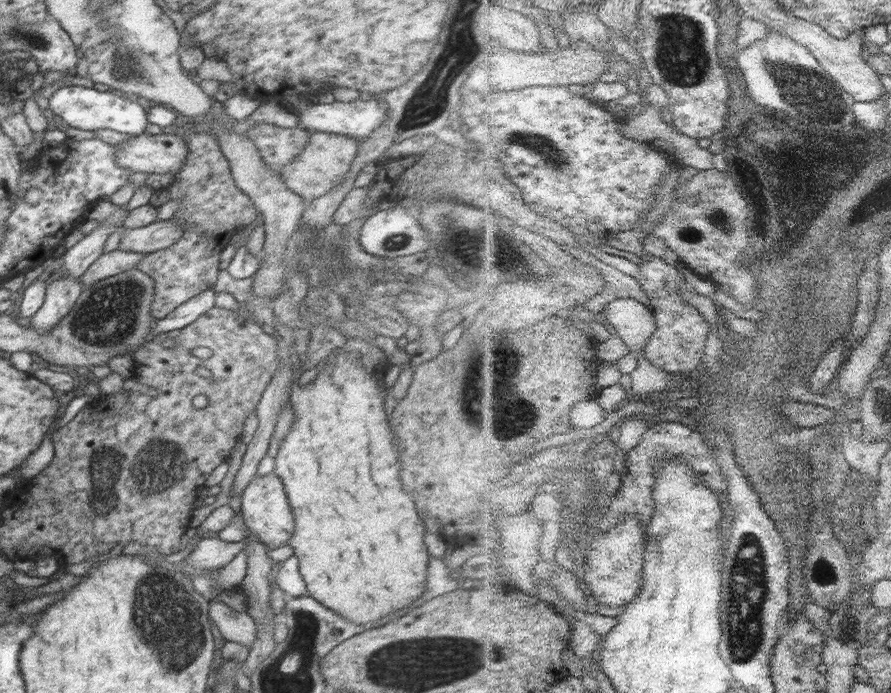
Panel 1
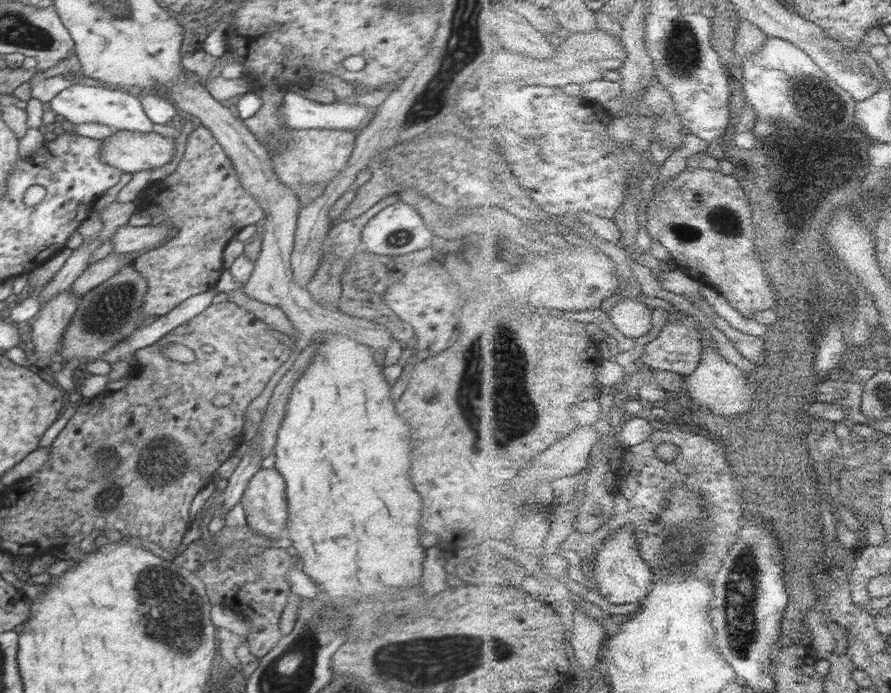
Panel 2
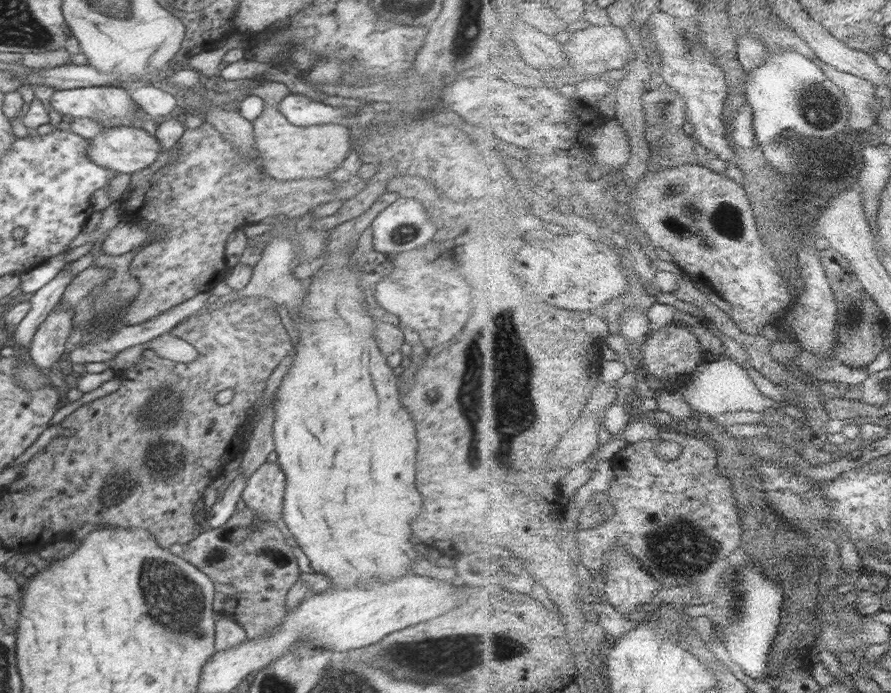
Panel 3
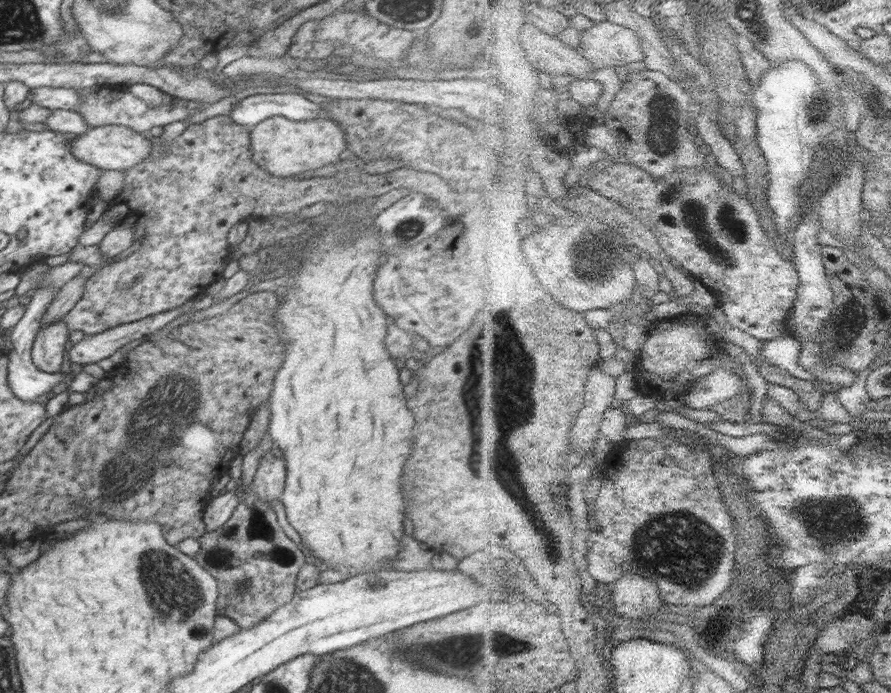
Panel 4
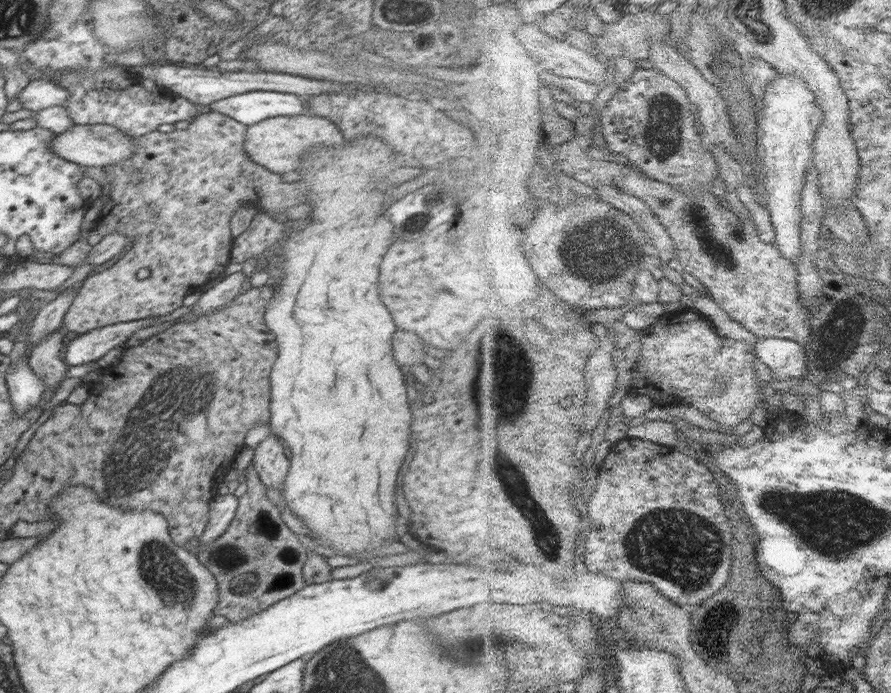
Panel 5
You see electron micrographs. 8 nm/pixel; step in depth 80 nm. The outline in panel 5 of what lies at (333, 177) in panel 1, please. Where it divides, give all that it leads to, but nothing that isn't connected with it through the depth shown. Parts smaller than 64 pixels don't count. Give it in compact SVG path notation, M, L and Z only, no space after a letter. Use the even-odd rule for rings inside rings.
M316 115L276 116L246 128L245 151L255 163L275 174L286 174L297 170L303 164L305 152L312 146L341 146L345 138L341 130L330 120Z

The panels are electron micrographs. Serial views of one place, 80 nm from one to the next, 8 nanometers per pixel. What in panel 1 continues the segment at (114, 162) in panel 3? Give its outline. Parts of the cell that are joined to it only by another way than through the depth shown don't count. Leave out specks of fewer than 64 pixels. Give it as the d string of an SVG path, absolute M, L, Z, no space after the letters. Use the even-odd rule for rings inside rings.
M140 134L130 136L126 142L115 145L117 163L131 172L148 174L177 174L187 159L188 149L185 139L178 135Z

